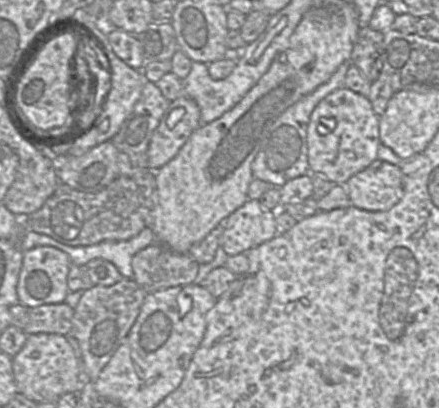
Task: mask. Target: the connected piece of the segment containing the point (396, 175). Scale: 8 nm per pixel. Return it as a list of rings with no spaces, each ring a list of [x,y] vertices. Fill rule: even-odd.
[[[376,159],[340,185],[345,185],[353,206],[367,211],[387,211],[402,197],[404,175],[400,166]]]

